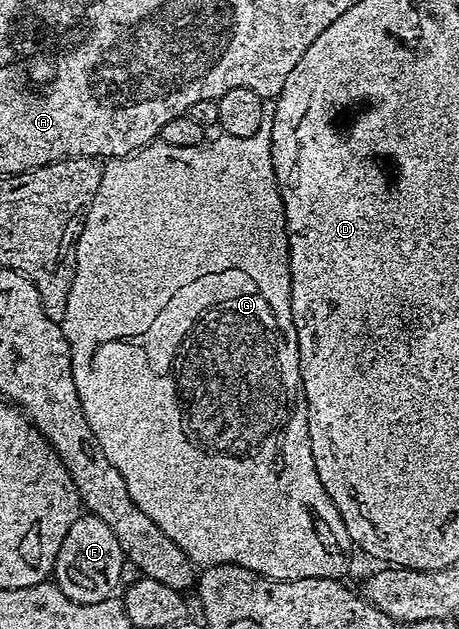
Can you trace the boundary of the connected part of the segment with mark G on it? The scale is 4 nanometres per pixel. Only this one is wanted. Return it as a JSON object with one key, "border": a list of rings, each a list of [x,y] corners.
{"border":[[[264,126],[249,138],[233,138],[220,135],[219,140],[204,143],[197,148],[185,146],[169,146],[162,142],[149,144],[138,152],[122,158],[115,158],[103,169],[101,186],[97,186],[97,198],[93,198],[93,206],[87,210],[83,222],[83,232],[77,242],[77,270],[73,278],[73,290],[69,290],[69,306],[65,310],[65,318],[61,321],[63,333],[71,347],[71,365],[73,366],[73,382],[77,386],[77,398],[81,398],[81,410],[85,410],[85,418],[89,418],[89,426],[93,426],[93,434],[97,434],[97,442],[101,442],[101,450],[109,454],[109,462],[121,470],[121,478],[125,478],[125,486],[129,486],[129,494],[133,502],[181,550],[196,566],[212,564],[236,564],[245,566],[262,576],[274,580],[300,580],[301,578],[329,578],[334,580],[342,577],[347,568],[347,559],[353,553],[353,545],[349,538],[349,530],[345,530],[345,522],[341,522],[341,514],[337,506],[325,494],[325,486],[321,486],[321,478],[317,478],[317,466],[313,466],[313,450],[309,446],[309,422],[307,421],[307,403],[303,400],[303,383],[299,369],[299,347],[297,346],[297,330],[293,326],[291,313],[291,275],[289,274],[289,254],[287,253],[287,227],[279,187],[275,181],[273,158],[271,157],[271,129]]]}

